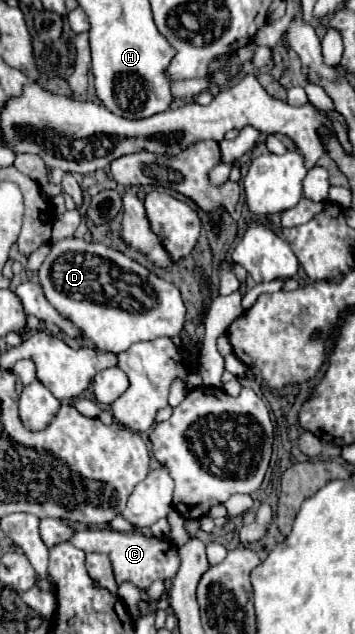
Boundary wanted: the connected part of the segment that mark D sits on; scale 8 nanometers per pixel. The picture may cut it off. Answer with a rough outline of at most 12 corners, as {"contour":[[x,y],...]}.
{"contour":[[65,238],[39,268],[51,306],[101,352],[177,338],[173,284]]}

